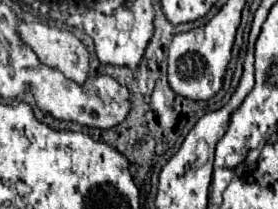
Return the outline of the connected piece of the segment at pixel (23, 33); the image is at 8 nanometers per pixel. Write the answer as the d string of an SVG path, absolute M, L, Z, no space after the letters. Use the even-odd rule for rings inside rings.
M20 23L18 37L28 45L42 63L58 69L70 81L82 85L88 79L88 49L70 31L50 27L46 23Z

